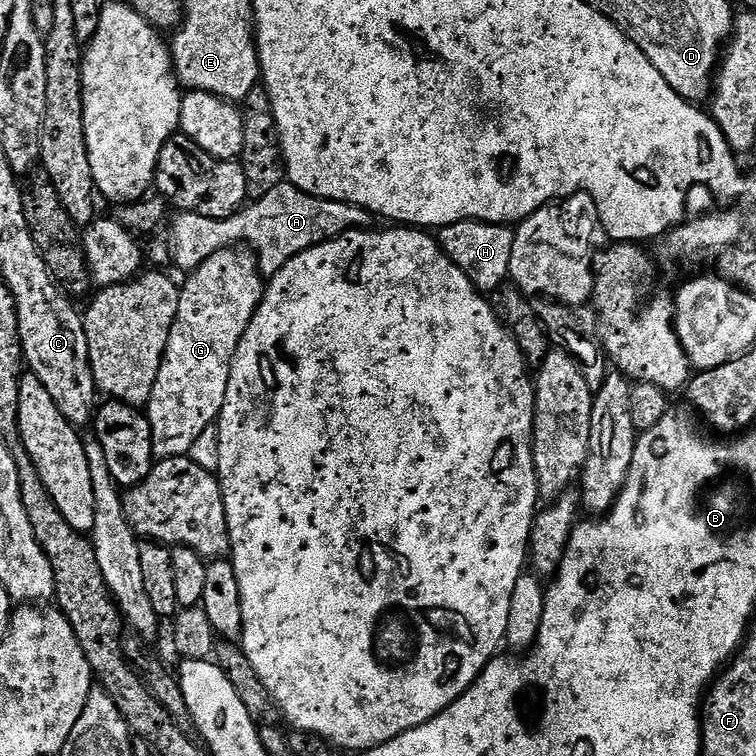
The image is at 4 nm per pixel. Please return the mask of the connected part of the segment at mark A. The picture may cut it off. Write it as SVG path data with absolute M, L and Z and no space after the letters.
M285 182L274 186L270 194L249 203L243 210L225 220L202 218L193 212L173 215L170 220L172 260L184 274L191 274L198 266L202 266L202 262L206 262L206 258L210 258L210 254L221 252L229 246L243 245L243 240L248 239L247 247L254 253L261 273L270 278L282 266L286 266L290 258L347 232L371 229L372 223L372 213L359 208L357 204L311 196Z

